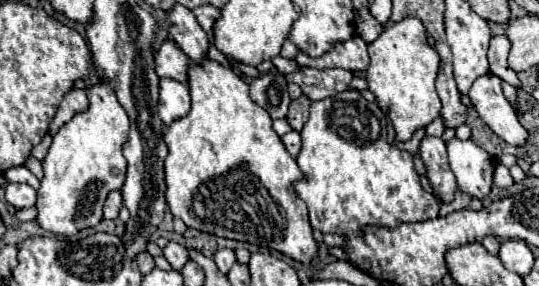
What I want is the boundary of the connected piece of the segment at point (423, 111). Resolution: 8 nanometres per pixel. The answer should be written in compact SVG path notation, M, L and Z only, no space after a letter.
M407 18L387 26L375 42L369 44L369 68L365 78L375 94L377 106L387 114L395 128L395 142L407 142L415 130L425 128L439 116L441 100L435 92L439 54L427 44L425 28L419 18Z

